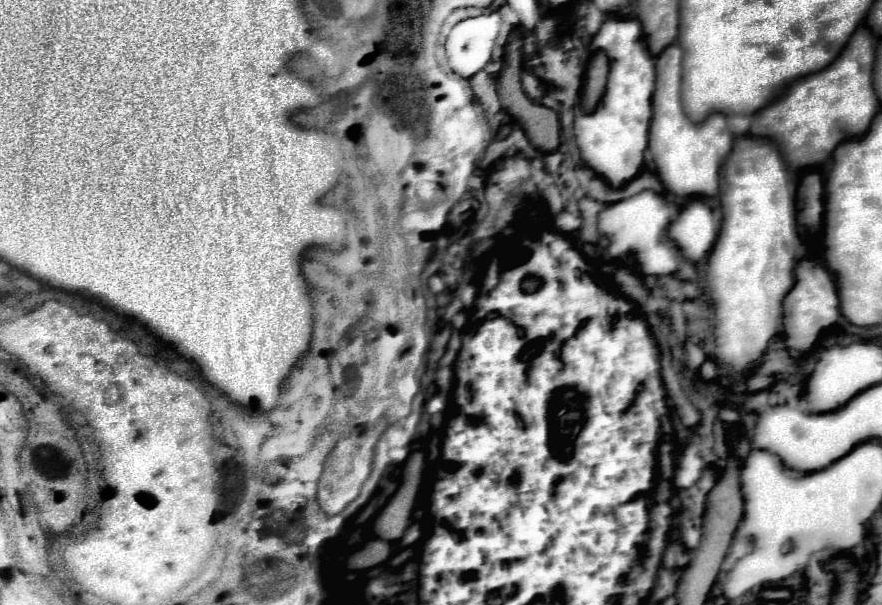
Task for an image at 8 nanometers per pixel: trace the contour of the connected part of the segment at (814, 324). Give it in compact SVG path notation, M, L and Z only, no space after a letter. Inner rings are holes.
M801 259L795 267L795 285L787 293L785 301L785 317L783 317L783 335L787 341L787 349L793 355L803 355L815 349L821 333L829 329L839 319L839 295L837 285L829 269L817 259Z

